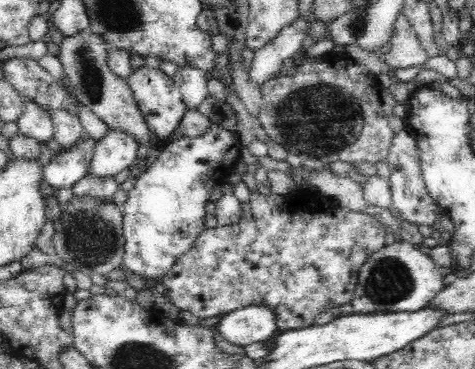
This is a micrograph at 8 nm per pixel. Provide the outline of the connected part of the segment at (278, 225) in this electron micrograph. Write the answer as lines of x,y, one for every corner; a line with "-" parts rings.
250,191
249,199
241,202
241,215
231,224
205,228
193,243
177,256
173,265
162,275
165,295
178,311
187,311
197,319
223,317
245,307
266,307
274,313
276,330
271,339
297,328
314,324
319,313
331,307
351,303
358,275
365,260
385,247
386,227
363,211
339,208
339,217
313,217
313,211
295,207
285,194
263,195

